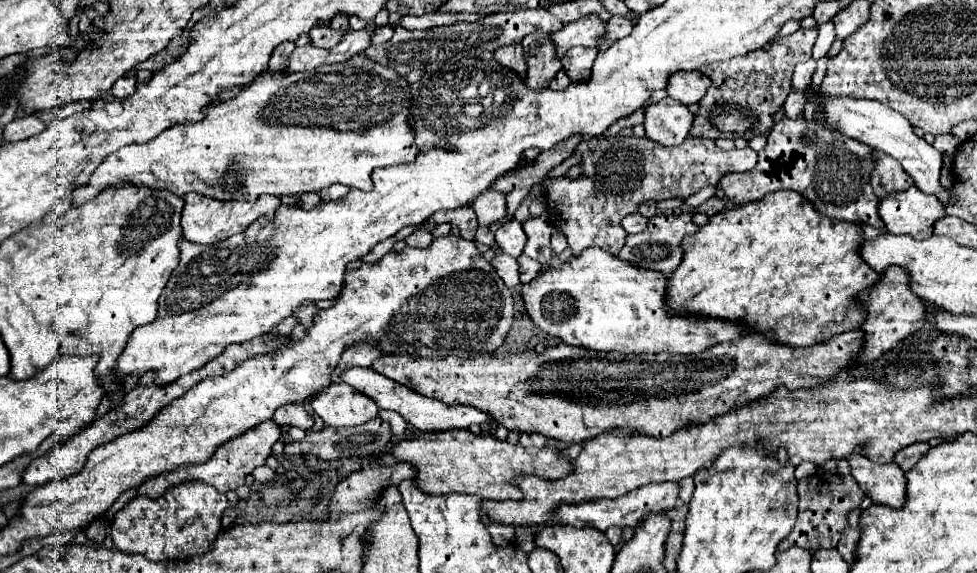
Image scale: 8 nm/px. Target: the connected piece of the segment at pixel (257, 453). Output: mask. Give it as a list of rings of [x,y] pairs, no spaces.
[[[270,419],[260,423],[258,427],[252,427],[250,431],[246,431],[246,435],[240,435],[240,437],[234,437],[234,439],[222,443],[216,449],[216,453],[206,463],[202,463],[202,465],[190,465],[190,467],[180,467],[174,473],[160,475],[160,477],[154,477],[154,479],[142,483],[136,489],[136,495],[150,497],[150,499],[160,499],[172,485],[178,485],[178,483],[184,483],[184,481],[204,481],[204,483],[212,485],[218,493],[228,493],[230,489],[236,489],[236,487],[244,485],[246,475],[252,473],[256,467],[260,467],[260,465],[266,463],[266,457],[272,453],[272,445],[278,439],[280,439],[280,426]]]

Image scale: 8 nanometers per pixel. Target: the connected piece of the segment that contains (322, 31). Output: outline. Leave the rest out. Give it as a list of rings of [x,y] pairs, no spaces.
[[[330,25],[314,27],[314,31],[310,31],[310,45],[322,47],[322,49],[332,49],[340,39],[342,39],[342,31],[334,31]]]

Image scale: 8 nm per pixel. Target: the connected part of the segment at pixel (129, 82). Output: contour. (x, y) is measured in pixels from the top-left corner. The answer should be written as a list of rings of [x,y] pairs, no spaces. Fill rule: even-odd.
[[[128,71],[126,75],[122,75],[122,79],[118,79],[114,83],[110,95],[116,97],[116,99],[126,99],[134,91],[136,91],[136,71]]]

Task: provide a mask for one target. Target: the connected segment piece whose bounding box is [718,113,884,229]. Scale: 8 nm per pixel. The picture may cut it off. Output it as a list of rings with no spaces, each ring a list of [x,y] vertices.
[[[800,113],[798,119],[782,117],[780,123],[776,123],[776,131],[768,135],[768,145],[758,153],[758,163],[754,171],[742,173],[742,175],[724,175],[718,185],[724,191],[724,195],[734,201],[736,205],[742,203],[752,203],[760,201],[764,195],[780,191],[780,189],[790,189],[806,197],[818,213],[840,219],[840,221],[852,221],[852,223],[868,223],[876,229],[884,229],[884,223],[878,215],[878,203],[880,199],[874,195],[870,187],[870,173],[874,169],[874,155],[872,149],[866,147],[864,143],[858,143],[856,139],[846,139],[846,135],[838,135],[838,131],[830,131],[830,127],[818,127],[814,119],[804,119]]]

